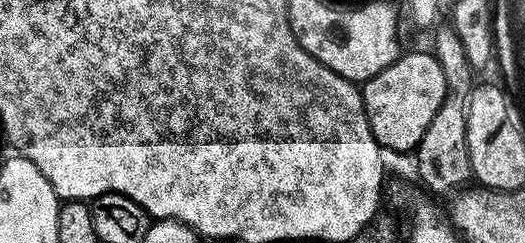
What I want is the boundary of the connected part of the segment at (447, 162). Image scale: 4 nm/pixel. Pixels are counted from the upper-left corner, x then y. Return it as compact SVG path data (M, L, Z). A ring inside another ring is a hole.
M445 23L445 26L434 35L431 52L443 67L447 91L439 111L435 113L435 119L431 119L431 127L427 127L427 132L423 134L423 139L416 147L417 173L431 192L452 194L468 182L465 180L470 180L473 171L467 147L467 115L475 88L475 69L469 64L463 45L459 43L459 35L453 30L452 24Z

